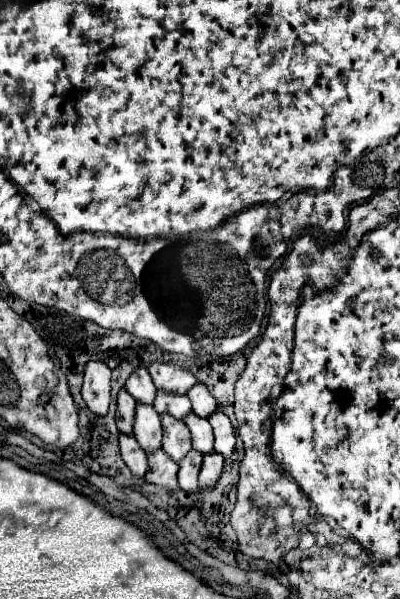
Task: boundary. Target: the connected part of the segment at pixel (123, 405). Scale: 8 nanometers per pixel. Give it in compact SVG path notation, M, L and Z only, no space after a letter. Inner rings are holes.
M122 389L118 393L118 407L116 407L116 425L120 431L132 433L134 413L136 413L136 401L132 399L132 395L126 393L126 389Z

